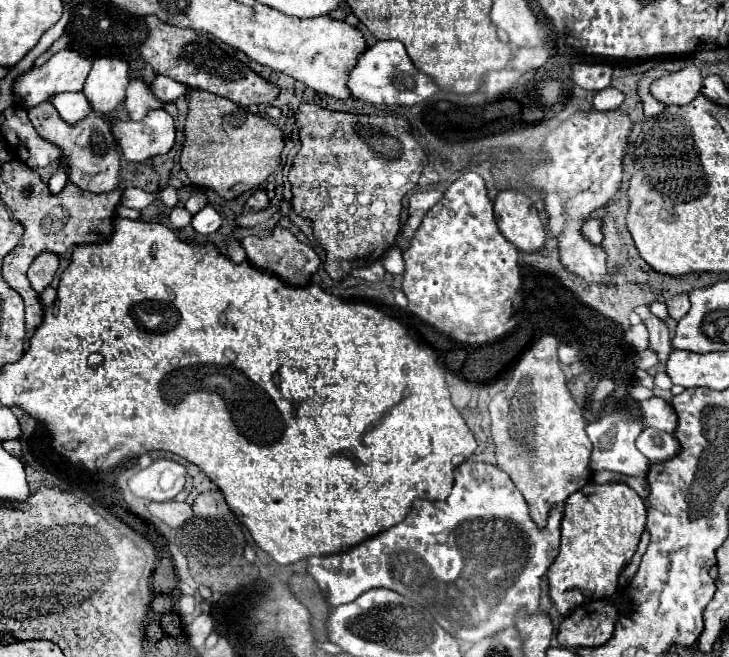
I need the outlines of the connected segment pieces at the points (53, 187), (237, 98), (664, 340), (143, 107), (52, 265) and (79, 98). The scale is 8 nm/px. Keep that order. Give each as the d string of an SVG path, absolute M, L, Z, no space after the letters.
M60 167L54 175L52 175L52 179L48 181L48 187L50 187L50 193L52 195L58 195L62 189L64 189L64 185L66 185L66 181L68 181L68 177L66 177L66 173L64 173L64 169Z
M154 15L144 17L144 23L148 27L148 37L140 47L140 55L144 57L146 63L152 65L152 69L158 75L166 75L192 89L204 89L214 95L222 95L242 107L260 105L260 103L270 105L276 99L278 95L276 85L258 77L238 59L224 55L224 51L216 43L208 41L208 35L196 33L192 29L180 29L176 25L168 25Z
M646 305L636 307L636 313L640 315L642 323L650 331L650 349L654 349L658 353L660 363L664 363L668 359L668 353L672 351L670 349L670 333L668 327L666 327L666 323L660 321L658 317L654 317Z
M134 79L126 91L126 109L132 121L142 121L142 117L152 109L162 109L164 103L152 93L150 85L142 79Z
M44 251L40 253L28 269L28 281L36 293L42 293L54 279L58 271L58 255Z
M62 93L60 97L52 97L50 103L62 117L68 119L68 123L78 123L92 111L84 93Z

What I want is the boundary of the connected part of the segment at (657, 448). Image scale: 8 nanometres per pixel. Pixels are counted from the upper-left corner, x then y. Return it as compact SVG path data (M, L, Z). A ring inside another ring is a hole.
M648 427L648 429L644 429L638 435L636 447L652 463L660 463L660 461L672 459L678 453L680 443L676 441L676 437L672 433L666 433L666 431L658 431L658 429L650 429Z

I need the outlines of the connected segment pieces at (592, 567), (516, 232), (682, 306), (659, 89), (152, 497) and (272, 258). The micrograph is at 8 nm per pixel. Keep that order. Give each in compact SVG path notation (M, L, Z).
M606 483L606 485L584 485L576 493L572 493L564 503L564 517L562 517L562 541L560 553L548 569L548 583L550 583L550 597L556 609L562 615L572 613L578 605L584 603L588 593L598 593L598 597L610 597L616 593L618 577L624 571L626 563L630 563L632 555L638 549L640 535L646 529L646 505L640 495L628 487L626 483Z
M502 191L494 201L494 215L500 233L520 253L540 253L546 231L532 201L518 191Z
M684 293L682 295L674 295L672 299L668 299L666 305L668 305L668 313L670 313L670 317L674 321L680 321L688 313L688 309L690 309L688 295L684 295Z
M686 67L678 73L664 75L650 85L650 93L664 105L688 105L702 87L698 67Z
M156 459L150 467L130 477L130 491L148 501L170 501L184 489L186 469L170 459Z
M274 229L274 233L266 239L260 239L260 237L244 237L242 241L242 247L246 251L246 257L252 265L260 267L260 269L266 269L266 271L272 271L276 273L278 277L282 277L286 283L294 285L294 287L304 287L310 283L310 277L316 273L318 269L318 253L314 249L310 249L308 245L300 243L290 231L286 229Z

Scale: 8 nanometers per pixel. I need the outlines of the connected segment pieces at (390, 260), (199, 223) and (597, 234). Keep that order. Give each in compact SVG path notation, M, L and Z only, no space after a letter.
M392 247L392 249L384 255L382 265L384 265L384 269L386 269L388 273L392 273L392 275L402 275L402 273L404 273L404 259L402 259L402 251L396 249L396 247Z
M206 205L202 211L198 211L194 217L192 217L192 225L198 233L214 233L218 227L220 227L222 219L218 215L218 211L210 205Z
M588 219L588 221L584 223L584 235L590 237L590 241L596 241L596 243L604 241L604 239L602 239L602 225L600 225L600 223L602 223L600 219Z

